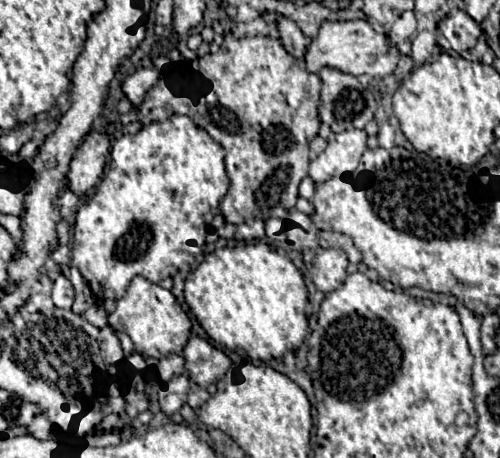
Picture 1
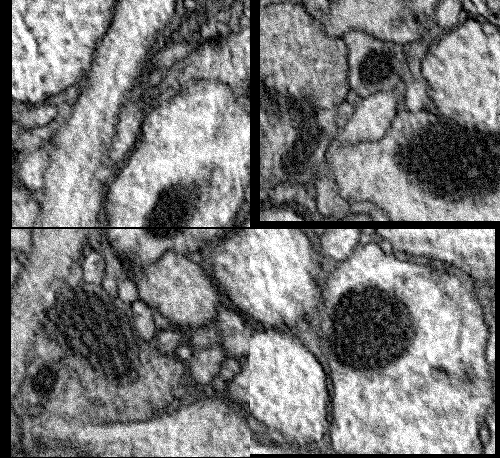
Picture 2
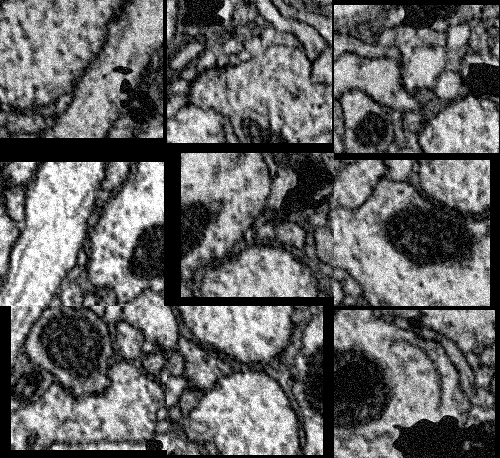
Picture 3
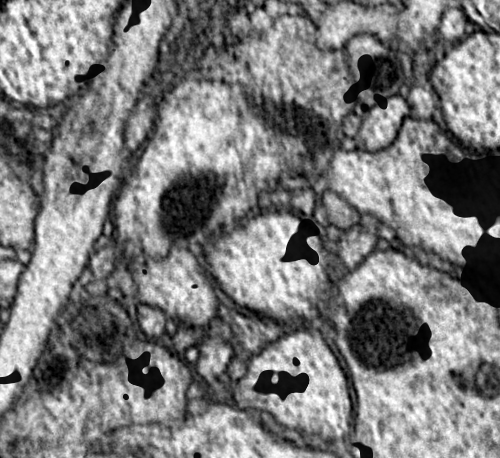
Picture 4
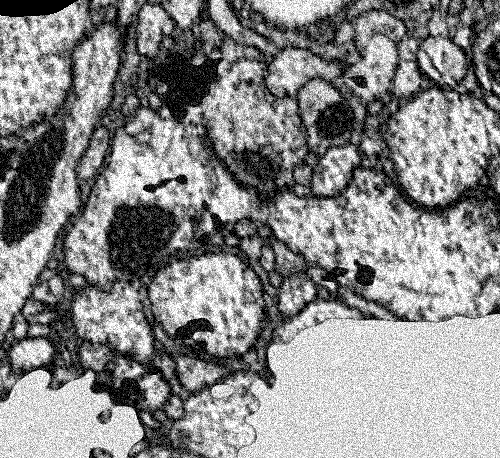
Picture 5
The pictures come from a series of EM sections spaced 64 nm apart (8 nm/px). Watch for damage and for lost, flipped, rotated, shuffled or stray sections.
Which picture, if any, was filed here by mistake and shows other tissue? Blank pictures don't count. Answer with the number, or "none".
none

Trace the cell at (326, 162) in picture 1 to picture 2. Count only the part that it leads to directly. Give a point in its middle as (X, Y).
(374, 116)

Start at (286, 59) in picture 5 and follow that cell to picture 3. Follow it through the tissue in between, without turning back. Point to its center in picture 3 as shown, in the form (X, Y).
(381, 78)

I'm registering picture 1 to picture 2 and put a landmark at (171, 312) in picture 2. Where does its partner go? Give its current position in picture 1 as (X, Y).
(140, 337)

